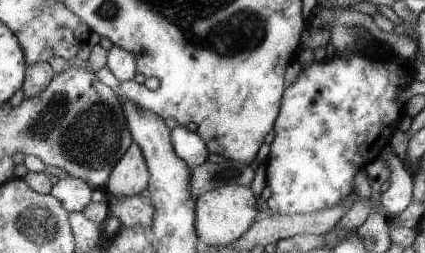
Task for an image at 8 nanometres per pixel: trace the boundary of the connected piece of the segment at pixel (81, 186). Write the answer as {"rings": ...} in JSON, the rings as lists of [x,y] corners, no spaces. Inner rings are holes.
{"rings":[[[79,178],[60,179],[51,188],[50,194],[59,199],[68,213],[82,212],[97,194]]]}

